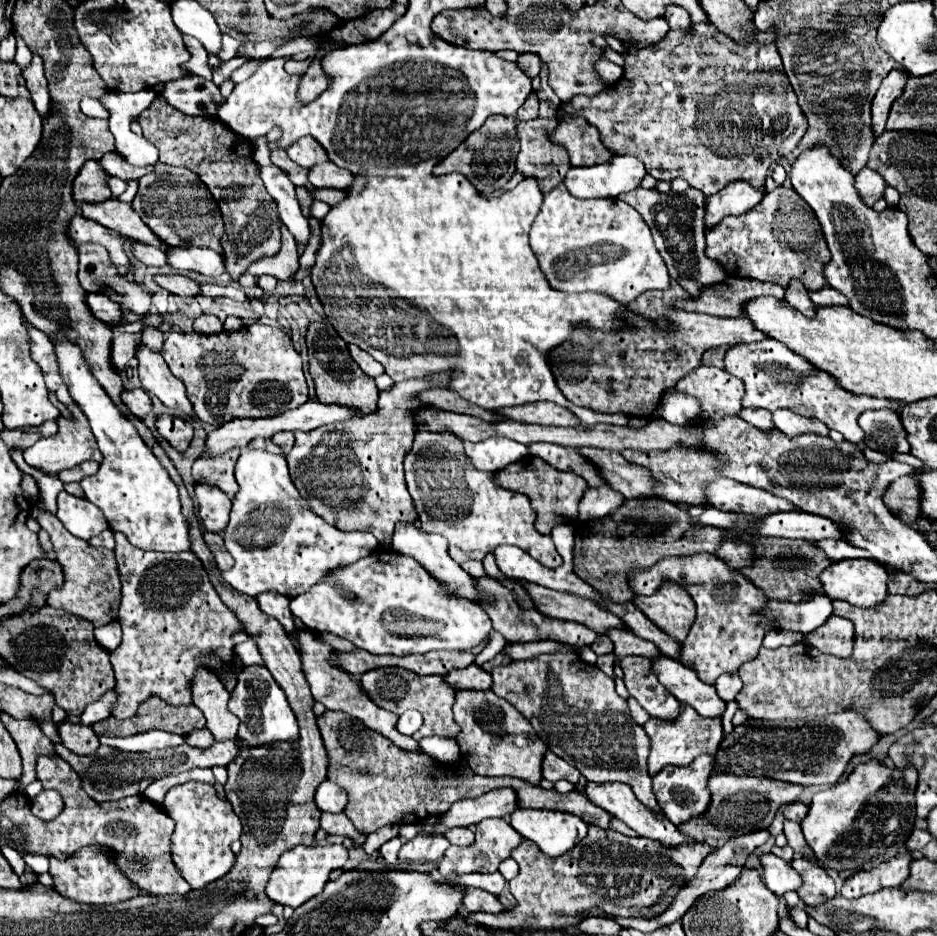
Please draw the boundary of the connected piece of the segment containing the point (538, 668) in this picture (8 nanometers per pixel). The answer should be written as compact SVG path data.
M573 652L543 654L531 660L517 660L507 666L495 668L491 676L493 676L491 690L497 696L511 702L531 722L531 726L547 744L547 748L565 762L569 762L571 766L575 766L585 780L597 784L617 780L621 784L627 784L637 796L637 800L641 800L645 806L653 810L659 810L651 790L651 778L647 774L649 738L639 724L633 724L633 718L629 716L627 700L615 692L613 678L605 676L601 670L595 670L595 666L579 660L579 654Z

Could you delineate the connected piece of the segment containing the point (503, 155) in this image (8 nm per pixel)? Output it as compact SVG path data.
M529 96L525 100L525 104L517 110L517 114L513 116L489 116L485 120L485 124L475 130L473 134L467 136L465 142L461 142L447 158L443 158L433 174L441 176L447 172L461 172L469 178L469 182L481 192L481 194L493 194L497 190L501 190L509 178L513 176L515 170L515 154L519 152L519 144L517 144L517 134L515 134L515 126L517 122L527 122L537 118L537 98Z

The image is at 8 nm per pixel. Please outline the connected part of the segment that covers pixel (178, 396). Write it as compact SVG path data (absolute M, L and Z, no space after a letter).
M141 342L137 346L135 358L139 362L137 372L139 372L139 380L143 384L143 390L147 390L149 394L155 394L169 410L179 410L179 412L191 414L193 406L185 396L185 386L181 380L177 380L171 374L163 356L159 352L149 350Z

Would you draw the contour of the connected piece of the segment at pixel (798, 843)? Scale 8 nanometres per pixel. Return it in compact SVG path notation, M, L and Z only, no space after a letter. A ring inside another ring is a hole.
M785 820L785 826L783 826L783 832L785 832L785 836L787 836L787 842L789 842L789 846L799 854L799 856L803 856L803 858L807 858L807 854L811 852L809 848L807 848L807 842L805 842L805 838L803 838L803 832L801 832L801 826L797 824L797 822L791 822L791 820Z

